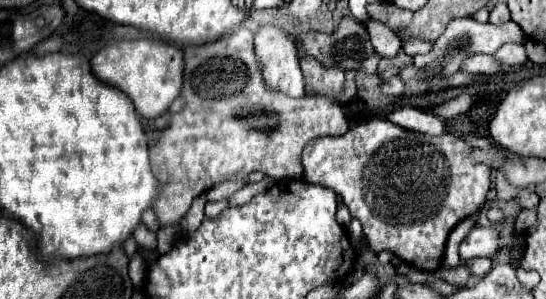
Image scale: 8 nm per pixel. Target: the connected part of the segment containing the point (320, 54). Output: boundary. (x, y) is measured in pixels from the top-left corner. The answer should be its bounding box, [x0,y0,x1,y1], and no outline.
[299,16,375,70]

